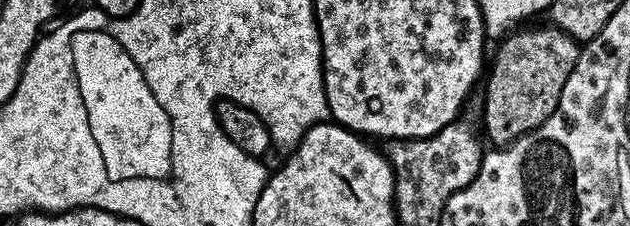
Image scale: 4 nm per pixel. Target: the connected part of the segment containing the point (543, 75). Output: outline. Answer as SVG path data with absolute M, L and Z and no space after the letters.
M554 25L546 26L540 31L516 30L500 42L504 43L485 79L487 100L483 103L483 123L492 144L506 145L526 131L536 131L557 109L561 89L577 65L581 47L574 36Z

